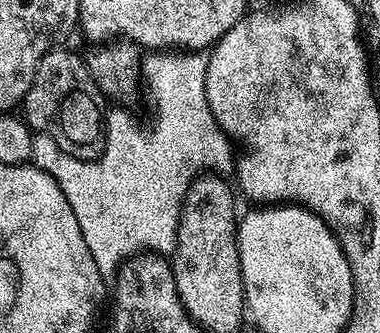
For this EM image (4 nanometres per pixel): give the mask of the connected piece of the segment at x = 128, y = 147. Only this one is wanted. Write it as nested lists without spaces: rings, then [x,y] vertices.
[[[151,52],[142,59],[141,78],[145,83],[145,94],[151,97],[151,123],[146,126],[143,122],[138,122],[127,108],[115,108],[115,111],[108,113],[105,118],[105,141],[103,153],[97,158],[78,158],[69,152],[61,149],[48,134],[36,133],[31,140],[31,158],[34,165],[40,166],[65,192],[65,200],[69,200],[69,208],[73,208],[73,216],[77,216],[77,224],[81,224],[81,236],[85,236],[85,244],[89,244],[89,252],[97,264],[97,268],[105,276],[116,273],[117,267],[126,262],[133,254],[140,252],[154,252],[164,256],[170,255],[175,249],[175,233],[179,227],[179,217],[183,207],[183,198],[187,194],[187,189],[192,182],[204,172],[214,172],[220,176],[227,176],[233,170],[233,143],[228,138],[227,133],[217,124],[213,112],[209,108],[209,100],[206,99],[205,78],[206,78],[207,59],[199,52]]]

